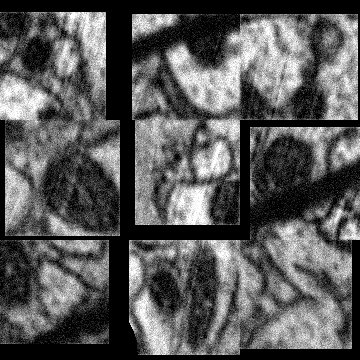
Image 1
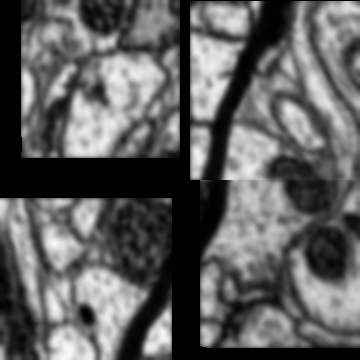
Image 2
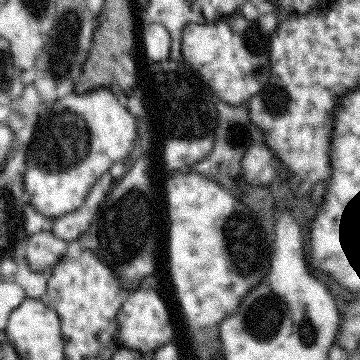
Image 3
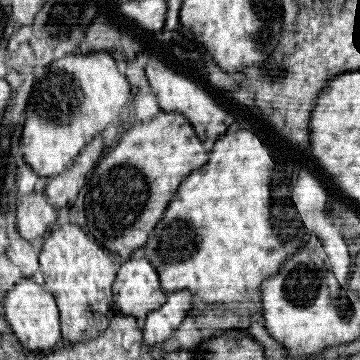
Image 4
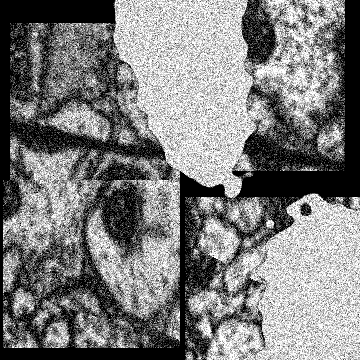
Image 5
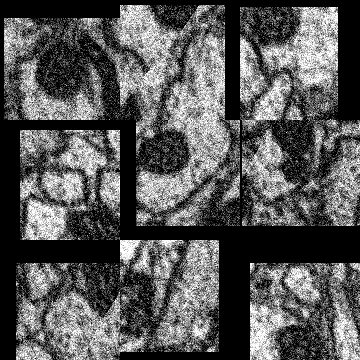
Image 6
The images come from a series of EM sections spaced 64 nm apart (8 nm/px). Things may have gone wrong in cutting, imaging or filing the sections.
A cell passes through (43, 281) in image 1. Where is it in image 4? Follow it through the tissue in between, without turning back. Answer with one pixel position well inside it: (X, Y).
(35, 216)

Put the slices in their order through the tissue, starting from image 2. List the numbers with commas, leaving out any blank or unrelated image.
2, 6, 4, 3, 5, 1

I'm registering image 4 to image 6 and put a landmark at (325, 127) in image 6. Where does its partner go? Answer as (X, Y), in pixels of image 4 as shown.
(297, 3)

